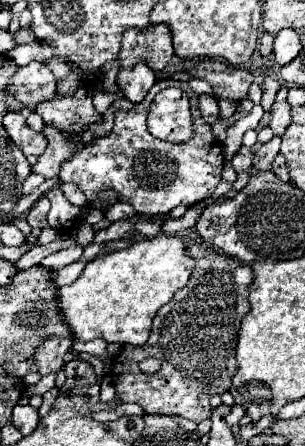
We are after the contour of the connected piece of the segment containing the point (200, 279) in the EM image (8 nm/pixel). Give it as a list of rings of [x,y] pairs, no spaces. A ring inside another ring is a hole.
[[[199,244],[190,246],[187,253],[195,260],[195,268],[187,286],[175,292],[171,302],[163,306],[153,322],[153,330],[149,336],[149,342],[145,346],[125,346],[123,352],[115,358],[111,368],[113,386],[117,390],[117,402],[137,402],[145,408],[147,414],[167,414],[167,416],[181,416],[195,422],[201,422],[211,416],[211,404],[209,400],[213,396],[221,396],[231,388],[231,378],[237,374],[237,360],[235,360],[235,348],[237,348],[237,336],[241,328],[241,320],[249,312],[247,292],[249,284],[253,282],[253,270],[251,266],[239,262],[233,256],[227,256],[223,252],[217,252],[209,246]],[[145,358],[161,358],[161,370],[155,374],[143,374],[139,370],[139,362]]]

